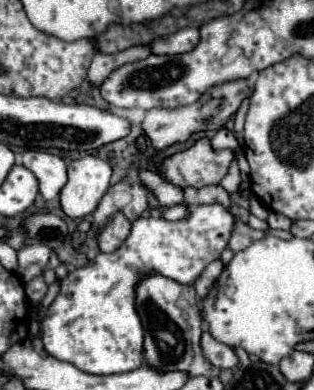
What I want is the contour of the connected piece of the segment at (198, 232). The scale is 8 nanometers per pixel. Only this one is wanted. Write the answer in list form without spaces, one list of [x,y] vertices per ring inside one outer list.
[[[199,204],[189,208],[189,214],[183,220],[169,222],[163,218],[139,218],[133,222],[133,228],[127,240],[117,252],[97,254],[95,262],[71,270],[61,282],[61,292],[55,302],[47,308],[43,320],[43,348],[57,360],[71,362],[83,372],[89,374],[121,374],[131,372],[143,364],[143,324],[135,310],[135,288],[137,284],[151,274],[167,276],[179,284],[195,284],[205,266],[213,260],[219,260],[221,252],[227,248],[235,226],[235,216],[221,204]]]

